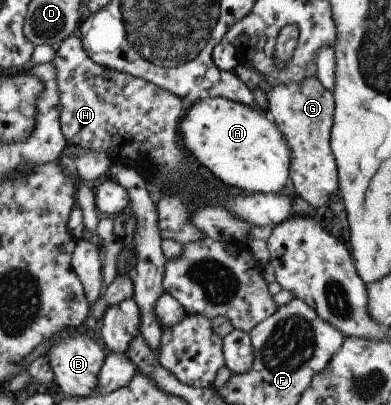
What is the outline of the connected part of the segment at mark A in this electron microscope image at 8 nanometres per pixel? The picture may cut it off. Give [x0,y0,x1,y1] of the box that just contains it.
[179,97,292,193]

